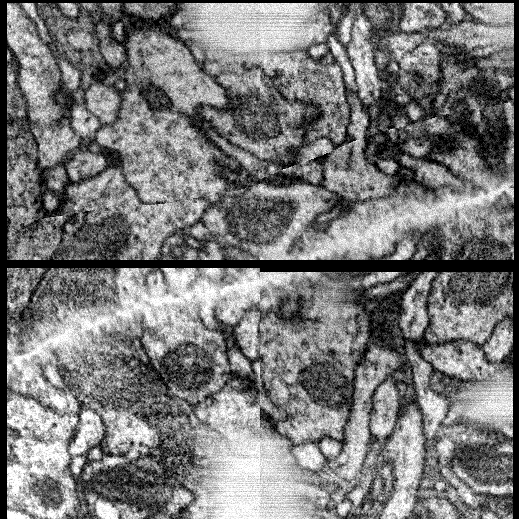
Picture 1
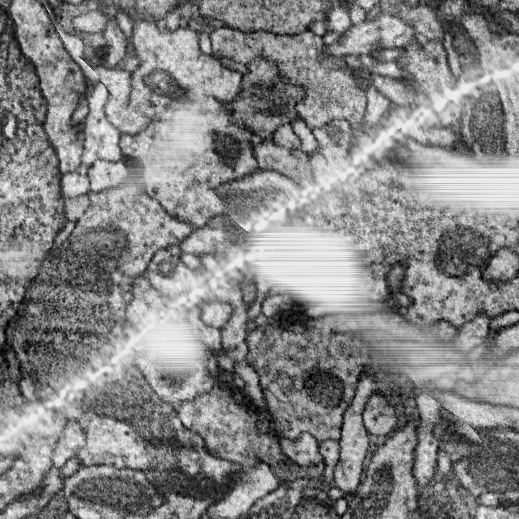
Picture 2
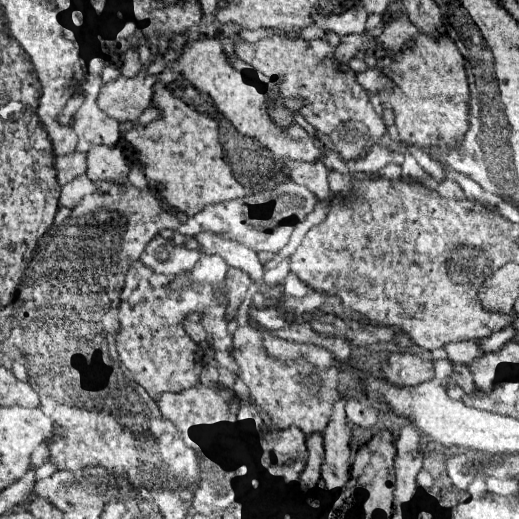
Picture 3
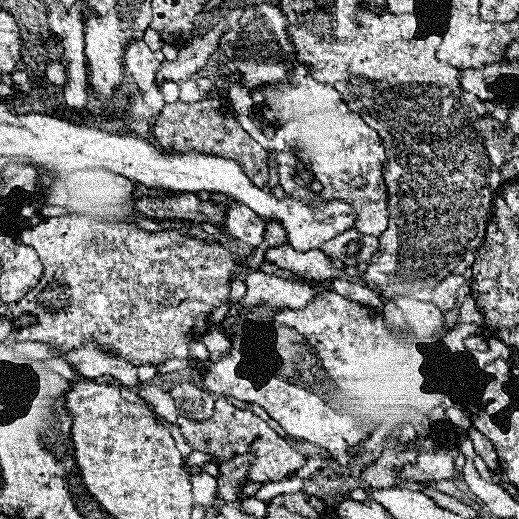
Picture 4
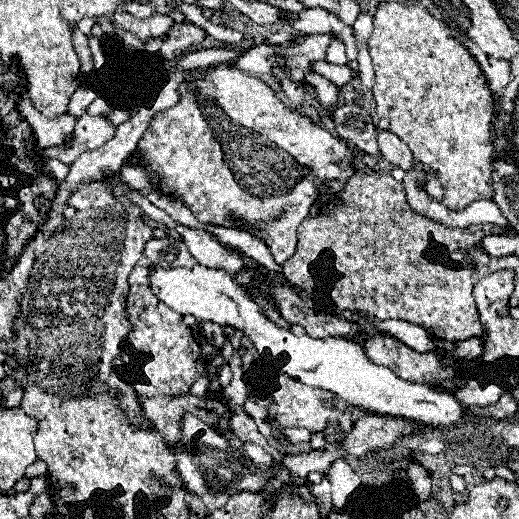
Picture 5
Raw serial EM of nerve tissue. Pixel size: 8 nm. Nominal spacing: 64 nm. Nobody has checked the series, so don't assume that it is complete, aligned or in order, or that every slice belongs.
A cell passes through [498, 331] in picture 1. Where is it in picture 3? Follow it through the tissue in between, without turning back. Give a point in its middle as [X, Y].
[462, 353]

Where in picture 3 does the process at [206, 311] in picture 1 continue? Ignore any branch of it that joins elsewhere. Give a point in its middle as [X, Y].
[196, 331]

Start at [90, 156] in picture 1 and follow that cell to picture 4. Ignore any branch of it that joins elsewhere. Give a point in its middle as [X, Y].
[425, 320]

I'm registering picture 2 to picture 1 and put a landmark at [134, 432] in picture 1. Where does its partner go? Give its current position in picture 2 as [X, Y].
[120, 438]

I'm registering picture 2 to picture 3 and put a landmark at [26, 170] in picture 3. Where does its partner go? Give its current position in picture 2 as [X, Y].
[30, 185]

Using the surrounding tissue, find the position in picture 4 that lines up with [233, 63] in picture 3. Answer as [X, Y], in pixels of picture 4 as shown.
[323, 447]

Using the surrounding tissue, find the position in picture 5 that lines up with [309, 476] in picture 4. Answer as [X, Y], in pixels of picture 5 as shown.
[252, 38]

